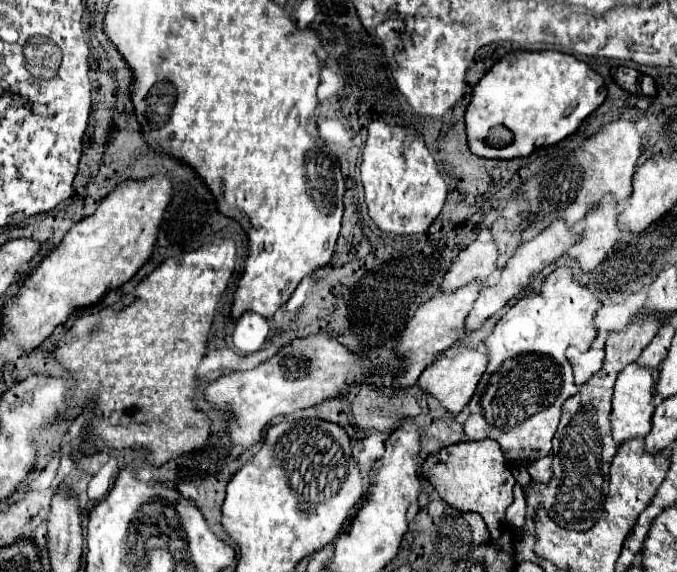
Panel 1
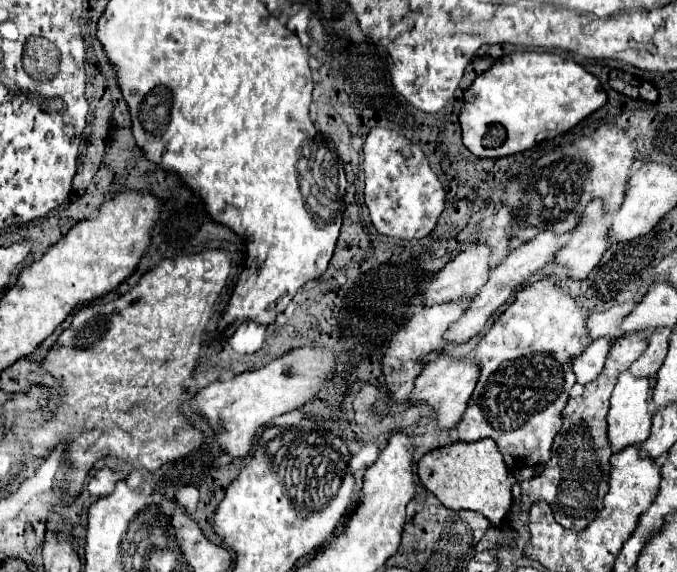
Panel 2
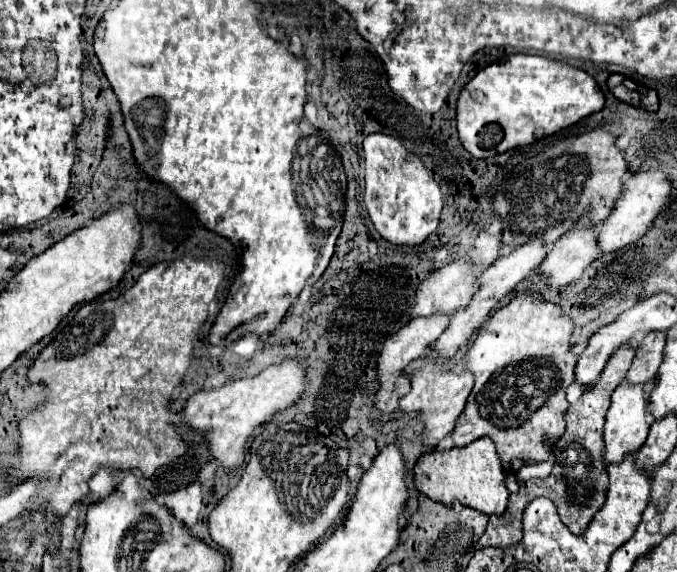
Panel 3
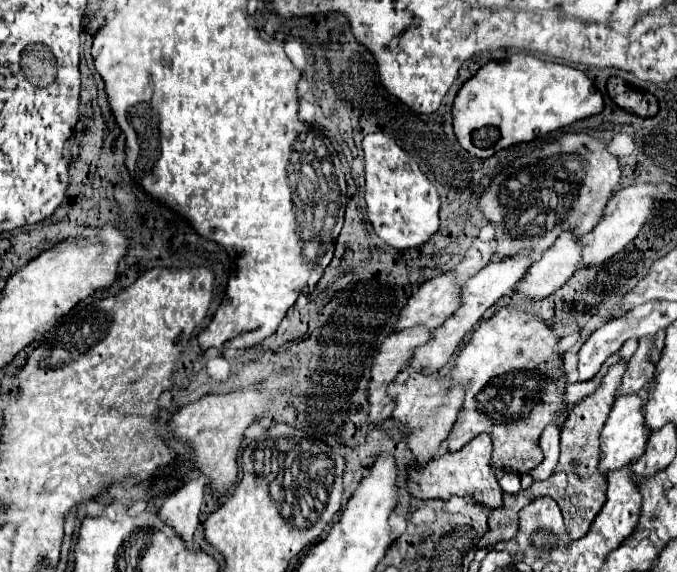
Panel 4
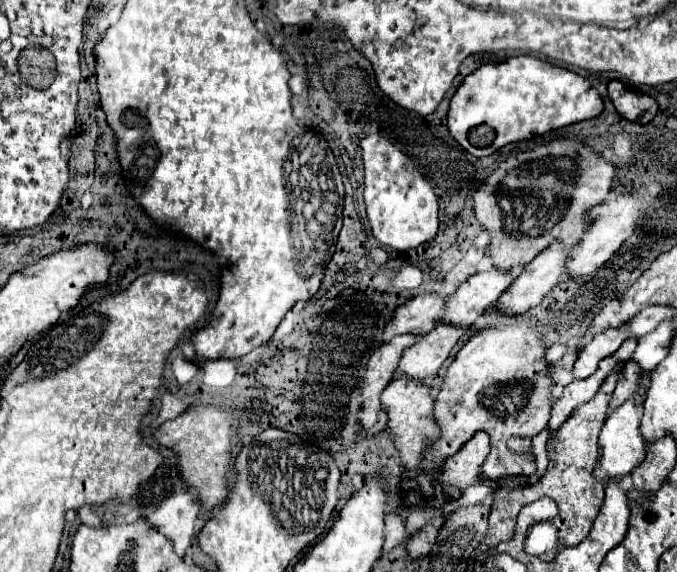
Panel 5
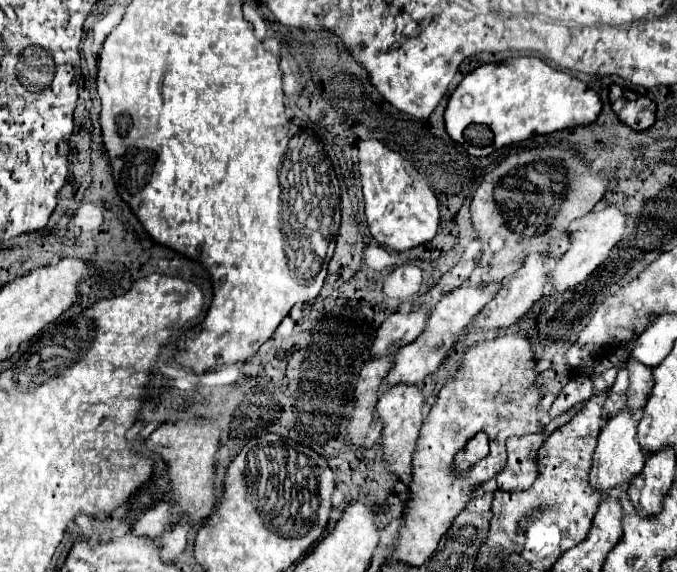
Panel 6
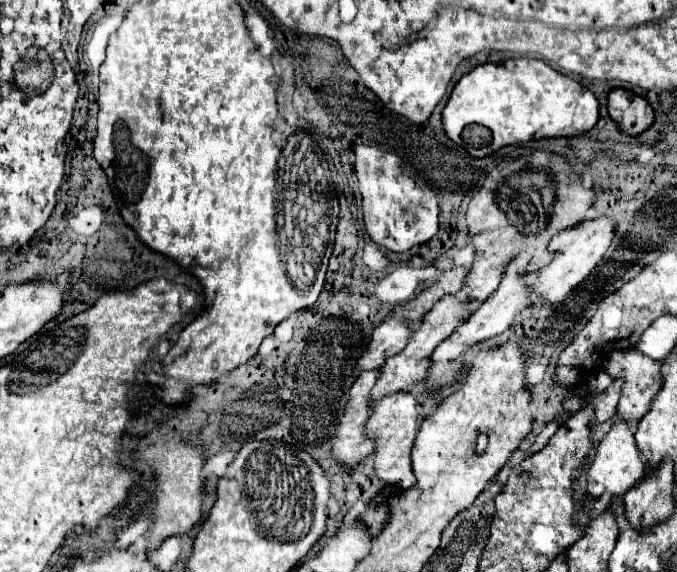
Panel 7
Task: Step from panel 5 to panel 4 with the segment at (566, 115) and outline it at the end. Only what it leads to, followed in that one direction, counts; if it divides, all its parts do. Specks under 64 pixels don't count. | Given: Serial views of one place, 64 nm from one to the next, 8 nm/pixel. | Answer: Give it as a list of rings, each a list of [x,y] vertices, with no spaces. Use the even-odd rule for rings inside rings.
[[[514,54],[506,62],[488,62],[464,82],[452,104],[452,128],[464,150],[488,158],[496,150],[530,142],[538,134],[548,134],[602,110],[602,94],[584,72],[528,54]]]

